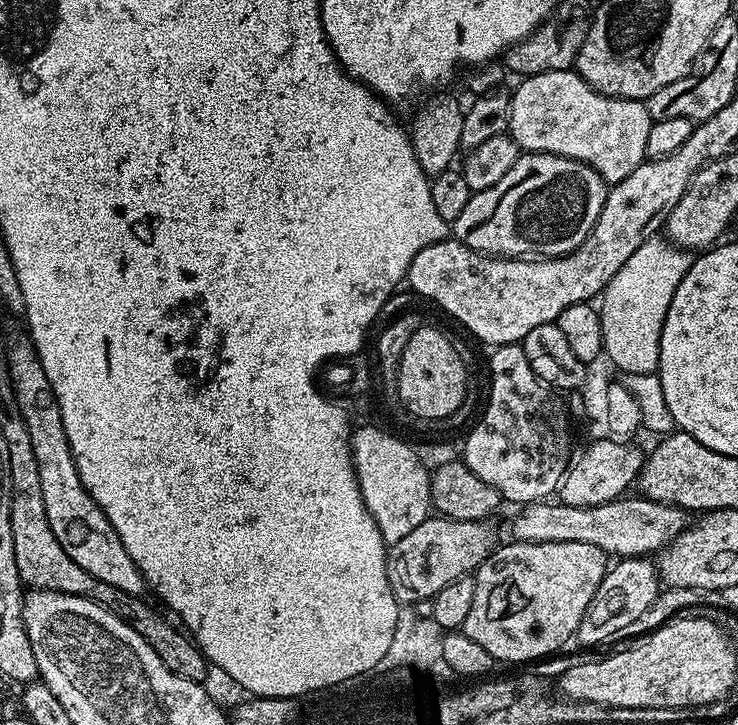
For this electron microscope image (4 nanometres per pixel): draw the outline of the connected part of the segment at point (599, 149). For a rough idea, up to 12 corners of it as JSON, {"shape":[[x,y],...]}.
{"shape":[[575,70],[523,77],[507,135],[611,186],[647,157],[643,100]]}

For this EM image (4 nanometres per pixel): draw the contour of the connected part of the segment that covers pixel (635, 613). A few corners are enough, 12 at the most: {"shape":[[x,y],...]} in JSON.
{"shape":[[657,565],[609,567],[575,643],[596,648],[640,620],[662,591]]}

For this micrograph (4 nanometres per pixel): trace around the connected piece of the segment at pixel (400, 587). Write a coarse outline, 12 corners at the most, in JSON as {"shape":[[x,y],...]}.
{"shape":[[429,515],[387,549],[401,605],[475,573],[497,543],[483,520]]}

